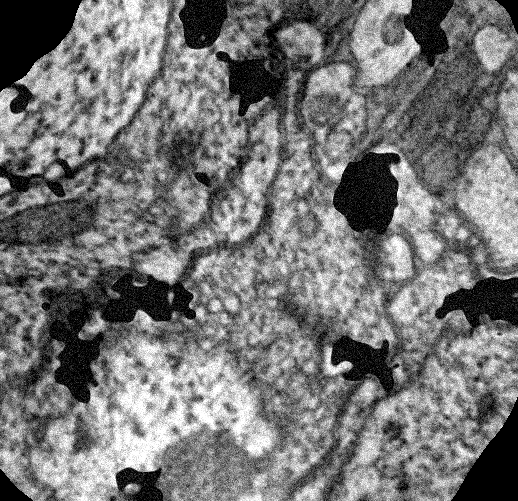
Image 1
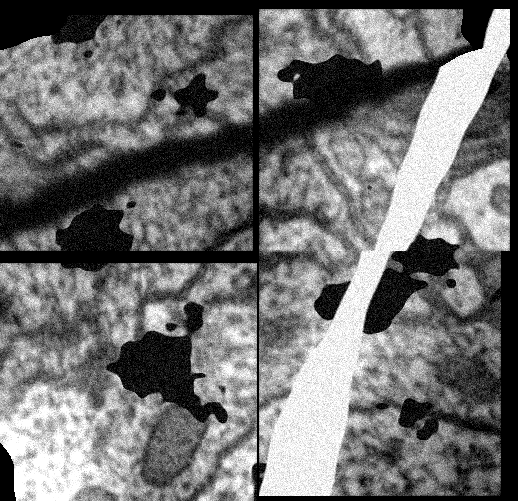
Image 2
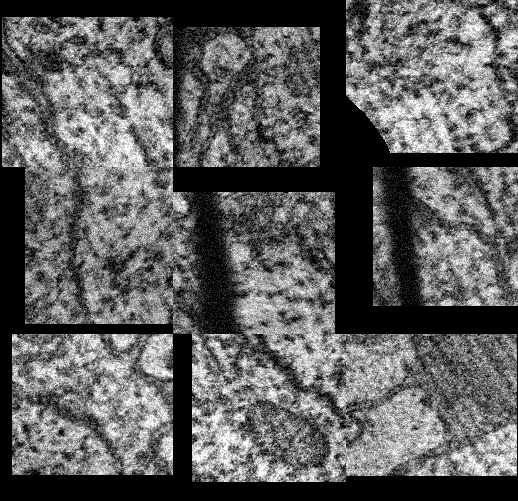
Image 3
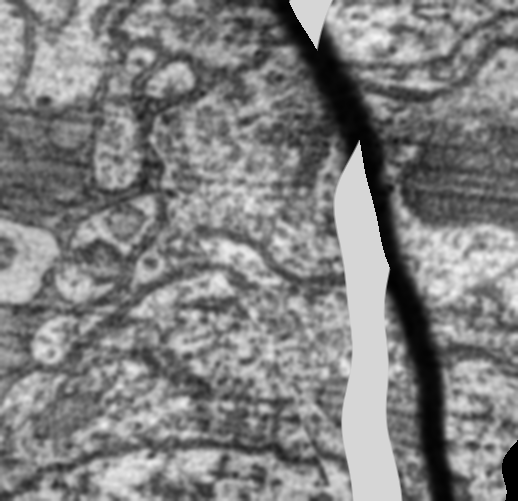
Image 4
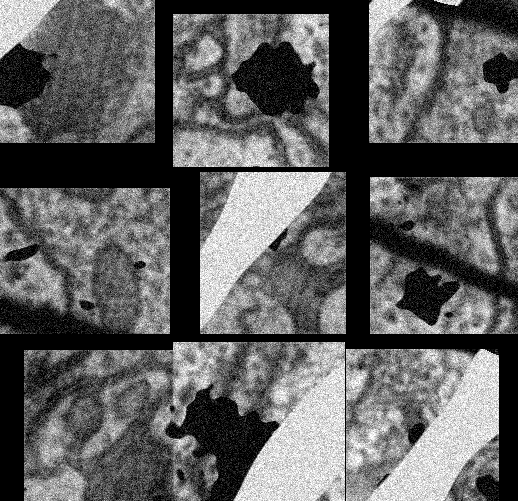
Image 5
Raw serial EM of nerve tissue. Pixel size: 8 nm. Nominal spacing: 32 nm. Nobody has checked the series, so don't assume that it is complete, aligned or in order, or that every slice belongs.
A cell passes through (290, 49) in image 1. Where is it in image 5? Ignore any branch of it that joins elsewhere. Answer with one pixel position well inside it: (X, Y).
(326, 247)

